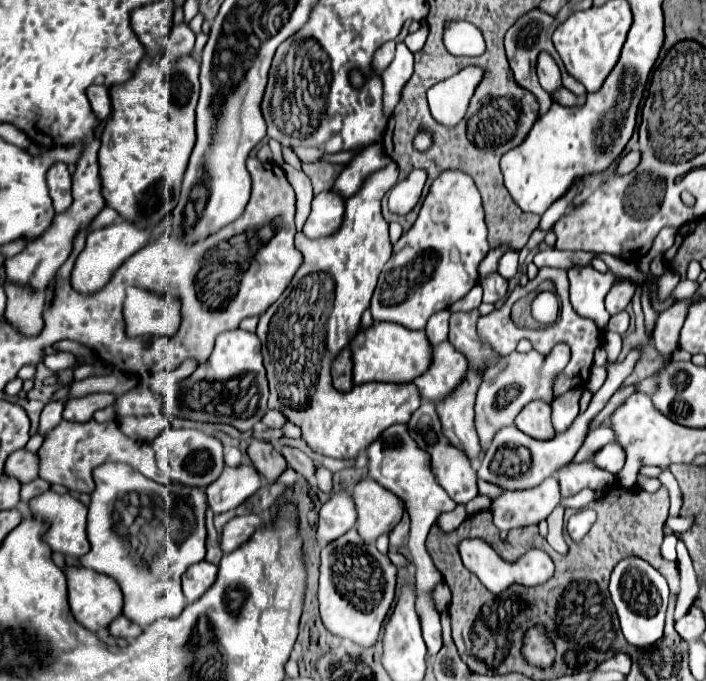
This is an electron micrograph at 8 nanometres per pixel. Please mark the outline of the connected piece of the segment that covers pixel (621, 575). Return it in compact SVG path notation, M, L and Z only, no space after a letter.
M627 557L619 561L611 575L609 591L613 603L617 607L617 615L621 621L621 629L625 639L635 647L649 647L663 637L663 623L665 623L665 609L669 599L669 587L663 575L647 565L647 561L639 557Z

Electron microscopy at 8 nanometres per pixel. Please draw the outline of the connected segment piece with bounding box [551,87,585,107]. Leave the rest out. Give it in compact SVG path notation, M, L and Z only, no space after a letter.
M559 87L553 95L551 95L551 99L555 101L555 103L561 103L561 105L581 105L581 101L585 101L585 95L583 97L575 97L571 91L567 91L567 89L563 89L563 87Z

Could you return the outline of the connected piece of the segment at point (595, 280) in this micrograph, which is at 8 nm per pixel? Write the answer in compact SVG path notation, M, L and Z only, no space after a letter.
M571 267L571 305L582 317L593 319L598 327L608 327L610 319L604 306L607 289L615 281L611 271L599 273L593 267Z

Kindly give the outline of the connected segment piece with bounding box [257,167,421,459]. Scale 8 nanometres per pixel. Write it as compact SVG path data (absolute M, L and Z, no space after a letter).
M387 167L371 173L363 181L361 189L353 197L345 199L343 223L333 235L319 239L307 239L303 233L295 235L295 247L301 251L303 263L283 295L261 315L257 325L257 335L263 345L263 361L271 389L269 407L279 409L289 421L299 425L303 431L303 439L313 451L335 459L355 459L387 427L395 423L407 423L411 413L421 405L421 395L415 383L363 383L353 385L353 389L347 393L341 393L333 387L331 376L326 373L329 364L349 345L351 337L355 335L355 323L361 323L361 315L369 307L377 277L387 259L391 257L393 247L389 241L389 225L381 215L381 197L397 183L397 175L397 167Z

